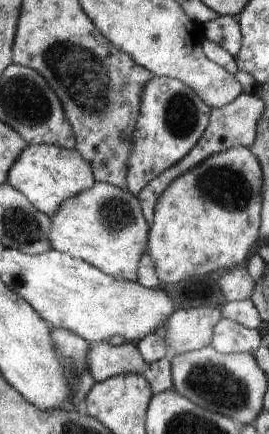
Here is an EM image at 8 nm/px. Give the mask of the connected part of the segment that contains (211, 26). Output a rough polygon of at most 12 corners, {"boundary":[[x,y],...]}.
{"boundary":[[232,16],[202,25],[205,38],[235,56],[241,26]]}

